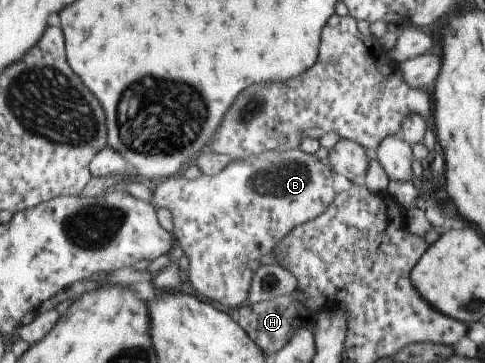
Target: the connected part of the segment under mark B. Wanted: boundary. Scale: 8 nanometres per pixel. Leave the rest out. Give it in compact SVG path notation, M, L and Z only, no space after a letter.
M301 149L289 151L265 151L259 155L231 160L215 176L185 179L177 174L169 179L152 183L150 205L166 209L173 218L174 245L181 248L188 265L184 269L187 280L205 299L217 301L222 307L238 307L248 299L251 275L261 265L260 259L295 227L321 215L334 201L334 175L319 161L317 155L303 153Z

